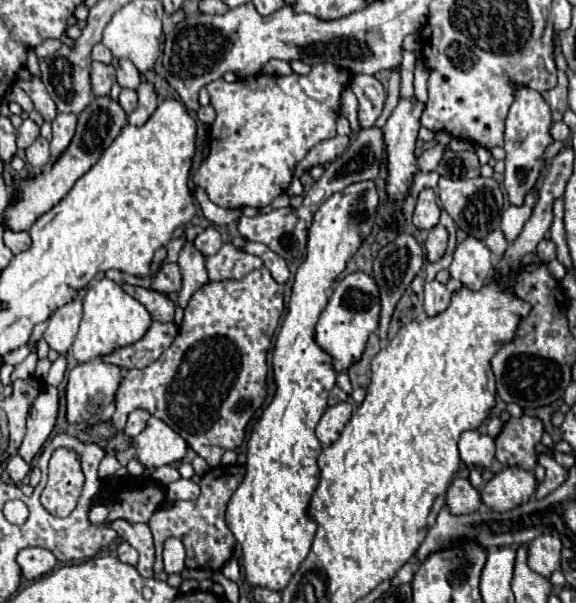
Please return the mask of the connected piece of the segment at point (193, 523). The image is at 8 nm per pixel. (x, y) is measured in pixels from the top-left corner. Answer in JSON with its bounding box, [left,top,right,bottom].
[149,464,245,574]

